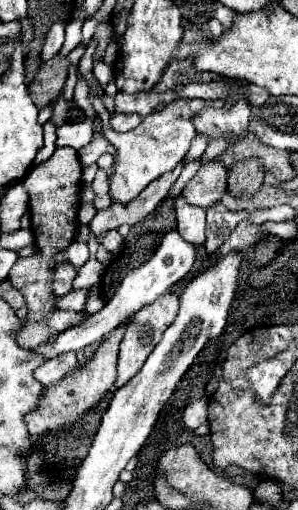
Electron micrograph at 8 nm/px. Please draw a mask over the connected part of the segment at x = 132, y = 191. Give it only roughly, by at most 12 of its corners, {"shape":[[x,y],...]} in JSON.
{"shape":[[177,99],[127,133],[117,147],[111,199],[127,205],[187,155],[193,117],[227,101]]}

